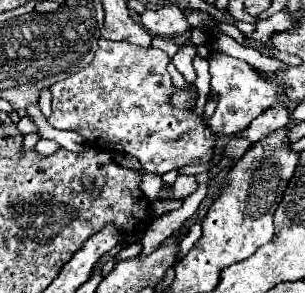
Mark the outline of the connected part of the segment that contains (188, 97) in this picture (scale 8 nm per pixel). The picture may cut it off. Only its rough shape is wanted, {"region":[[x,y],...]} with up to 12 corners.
{"region":[[196,86],[176,90],[172,104],[178,108],[196,106]]}

